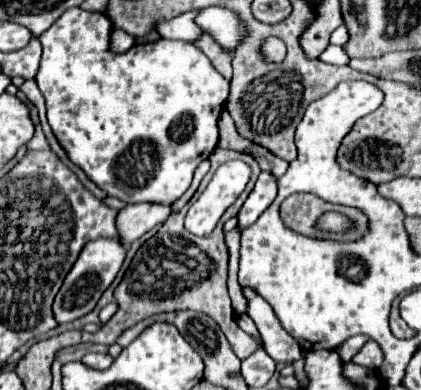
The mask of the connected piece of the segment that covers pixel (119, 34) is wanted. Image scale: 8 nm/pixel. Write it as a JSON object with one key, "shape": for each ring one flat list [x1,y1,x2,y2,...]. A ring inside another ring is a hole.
{"shape":[[114,30,112,32,112,38,110,38,110,50,116,52,116,54,122,54,122,52,128,52,130,48,134,46,134,38,122,30]]}

